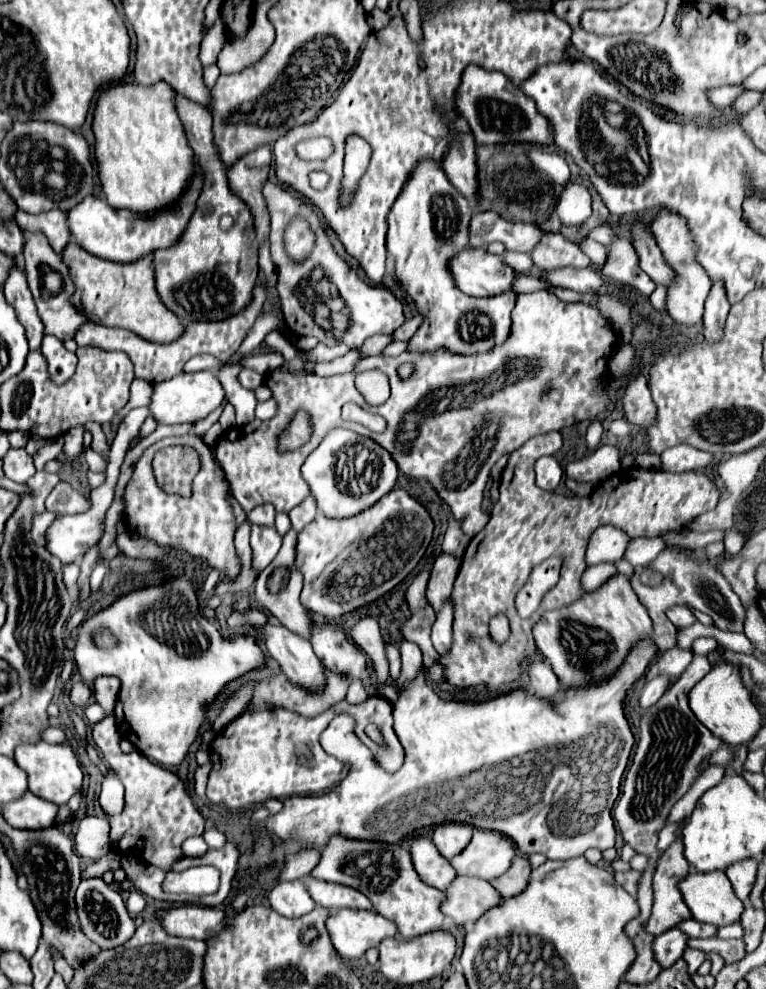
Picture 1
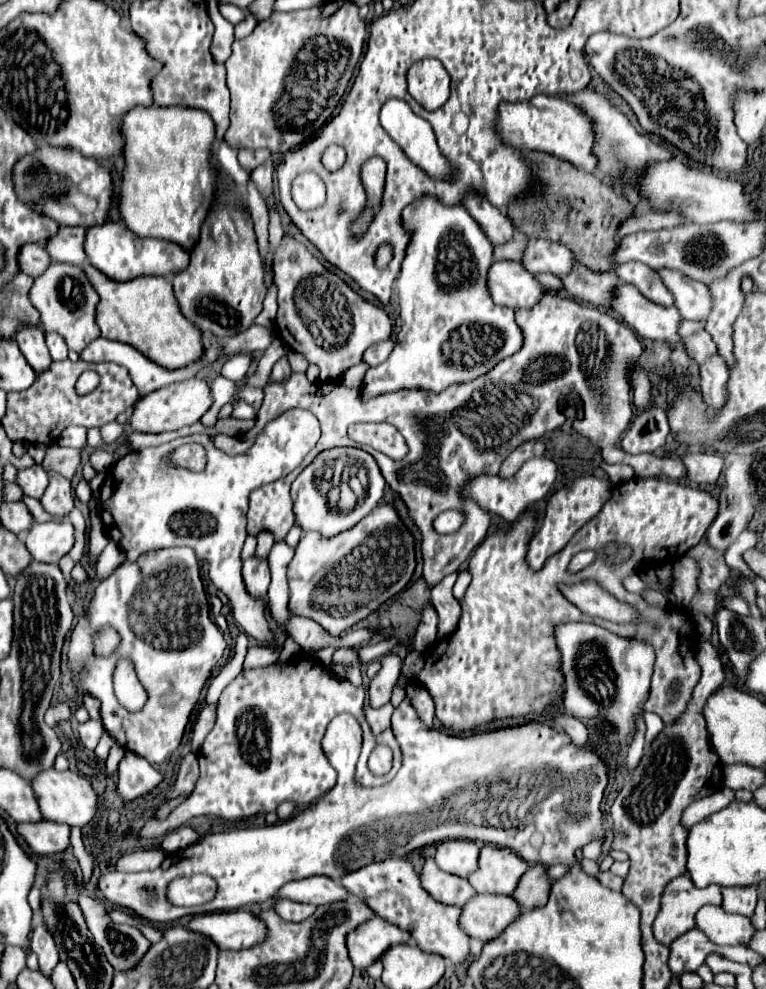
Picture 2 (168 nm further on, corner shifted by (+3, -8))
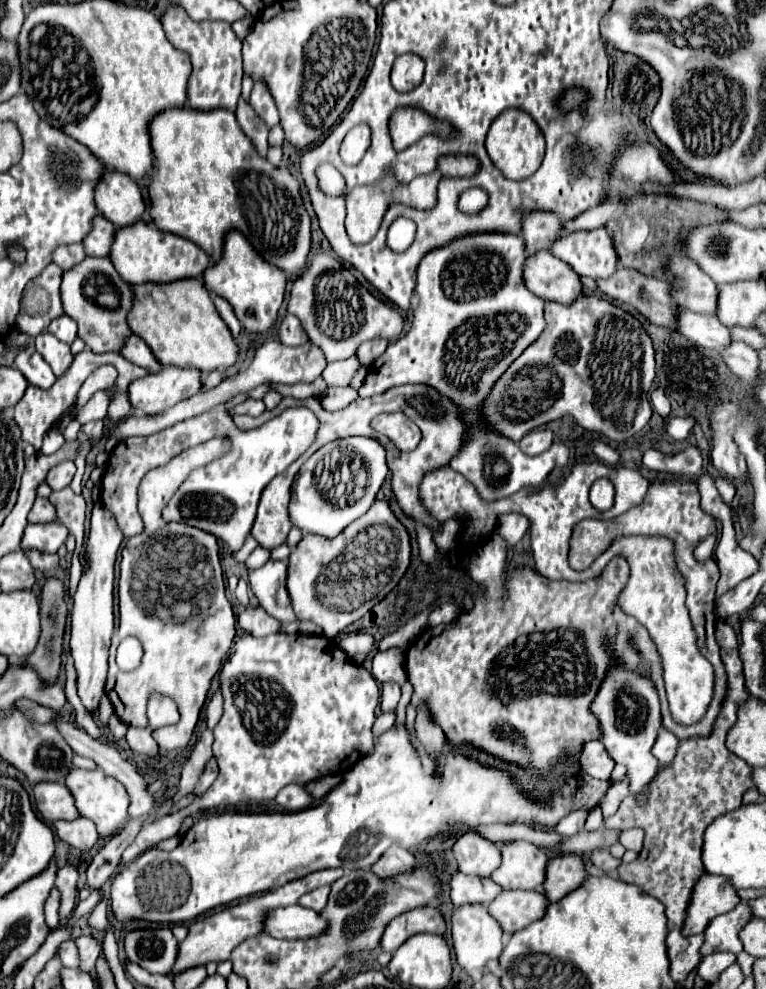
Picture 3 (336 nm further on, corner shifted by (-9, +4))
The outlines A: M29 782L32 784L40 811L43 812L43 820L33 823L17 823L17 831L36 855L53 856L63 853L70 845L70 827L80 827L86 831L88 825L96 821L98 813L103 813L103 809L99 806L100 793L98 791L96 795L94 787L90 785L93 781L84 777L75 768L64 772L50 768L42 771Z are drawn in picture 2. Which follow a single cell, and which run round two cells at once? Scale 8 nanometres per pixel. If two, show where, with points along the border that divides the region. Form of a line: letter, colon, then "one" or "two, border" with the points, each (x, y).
A: two, border (43, 819), (65, 823), (69, 827)

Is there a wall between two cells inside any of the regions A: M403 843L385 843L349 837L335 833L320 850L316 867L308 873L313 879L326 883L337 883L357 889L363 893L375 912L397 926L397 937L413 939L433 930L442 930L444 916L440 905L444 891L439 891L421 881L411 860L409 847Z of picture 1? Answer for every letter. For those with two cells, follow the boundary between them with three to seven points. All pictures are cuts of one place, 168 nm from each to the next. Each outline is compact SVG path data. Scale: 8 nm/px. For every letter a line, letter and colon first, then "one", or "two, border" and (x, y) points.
A: one

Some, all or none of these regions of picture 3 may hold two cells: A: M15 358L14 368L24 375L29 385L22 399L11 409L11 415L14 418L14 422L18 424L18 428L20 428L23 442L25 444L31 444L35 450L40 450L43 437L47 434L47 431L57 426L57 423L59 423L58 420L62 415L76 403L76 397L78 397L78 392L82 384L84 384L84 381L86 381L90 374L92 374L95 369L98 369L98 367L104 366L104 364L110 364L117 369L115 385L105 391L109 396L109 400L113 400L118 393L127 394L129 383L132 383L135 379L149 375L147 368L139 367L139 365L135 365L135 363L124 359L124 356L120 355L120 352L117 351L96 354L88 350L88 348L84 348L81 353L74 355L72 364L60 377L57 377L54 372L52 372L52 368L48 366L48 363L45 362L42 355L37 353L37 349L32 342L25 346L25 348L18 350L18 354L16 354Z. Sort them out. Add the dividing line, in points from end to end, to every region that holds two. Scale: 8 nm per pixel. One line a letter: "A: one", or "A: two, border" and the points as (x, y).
A: two, border (57, 377), (47, 389), (29, 384)

